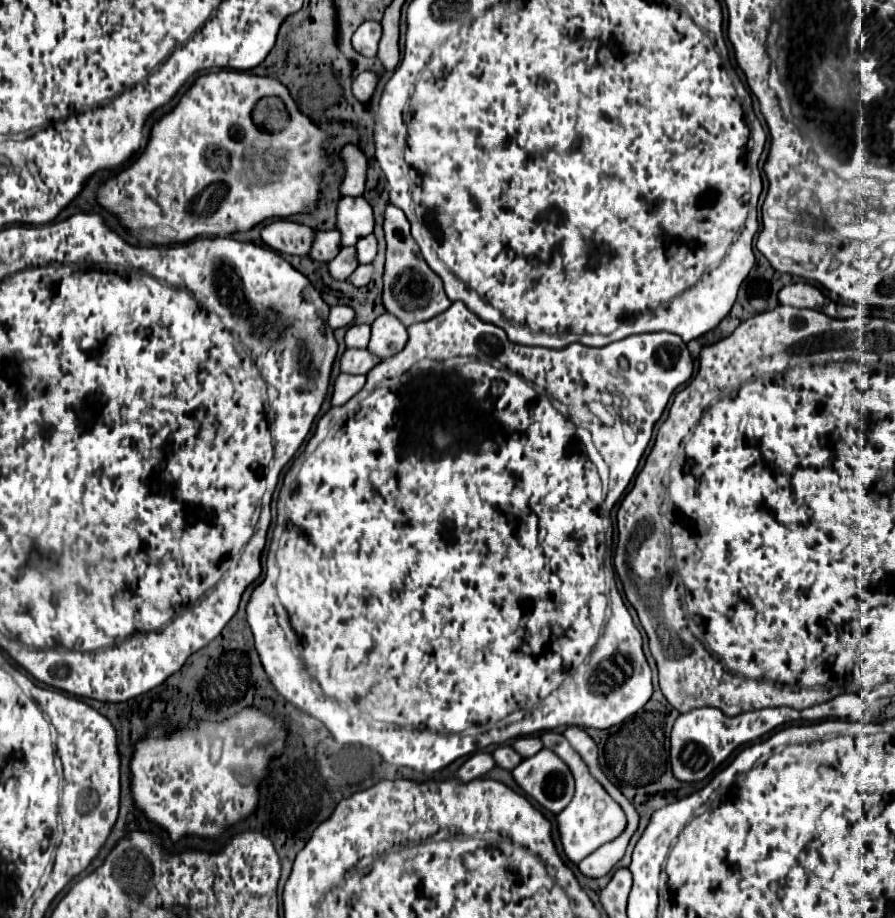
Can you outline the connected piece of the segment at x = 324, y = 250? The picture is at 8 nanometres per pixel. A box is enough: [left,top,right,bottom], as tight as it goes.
[309,230,341,262]

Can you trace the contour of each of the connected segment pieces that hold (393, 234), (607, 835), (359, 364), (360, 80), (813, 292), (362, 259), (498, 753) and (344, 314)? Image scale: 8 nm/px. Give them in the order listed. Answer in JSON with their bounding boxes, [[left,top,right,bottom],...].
[[383,204,451,326],[541,732,625,864],[341,350,381,374],[351,72,377,102],[777,282,837,318],[355,234,377,264],[493,746,521,770],[327,306,355,330]]

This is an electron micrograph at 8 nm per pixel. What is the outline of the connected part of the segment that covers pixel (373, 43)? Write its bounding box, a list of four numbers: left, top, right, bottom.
[353,22,381,58]

